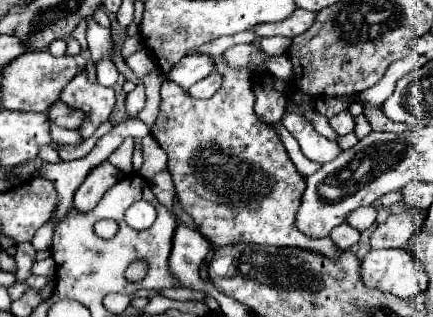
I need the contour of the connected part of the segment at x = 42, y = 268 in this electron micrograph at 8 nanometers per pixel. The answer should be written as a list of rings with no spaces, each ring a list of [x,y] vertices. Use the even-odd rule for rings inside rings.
[[[45,258],[45,260],[41,260],[41,262],[35,262],[33,268],[31,268],[31,272],[33,272],[33,274],[39,274],[39,276],[47,276],[47,274],[51,274],[51,272],[55,270],[53,266],[55,266],[53,260],[51,260],[51,258]]]

